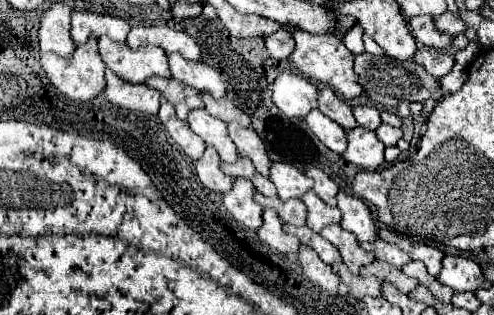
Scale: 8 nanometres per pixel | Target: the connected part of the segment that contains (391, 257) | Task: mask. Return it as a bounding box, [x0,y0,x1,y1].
[366,239,410,269]

